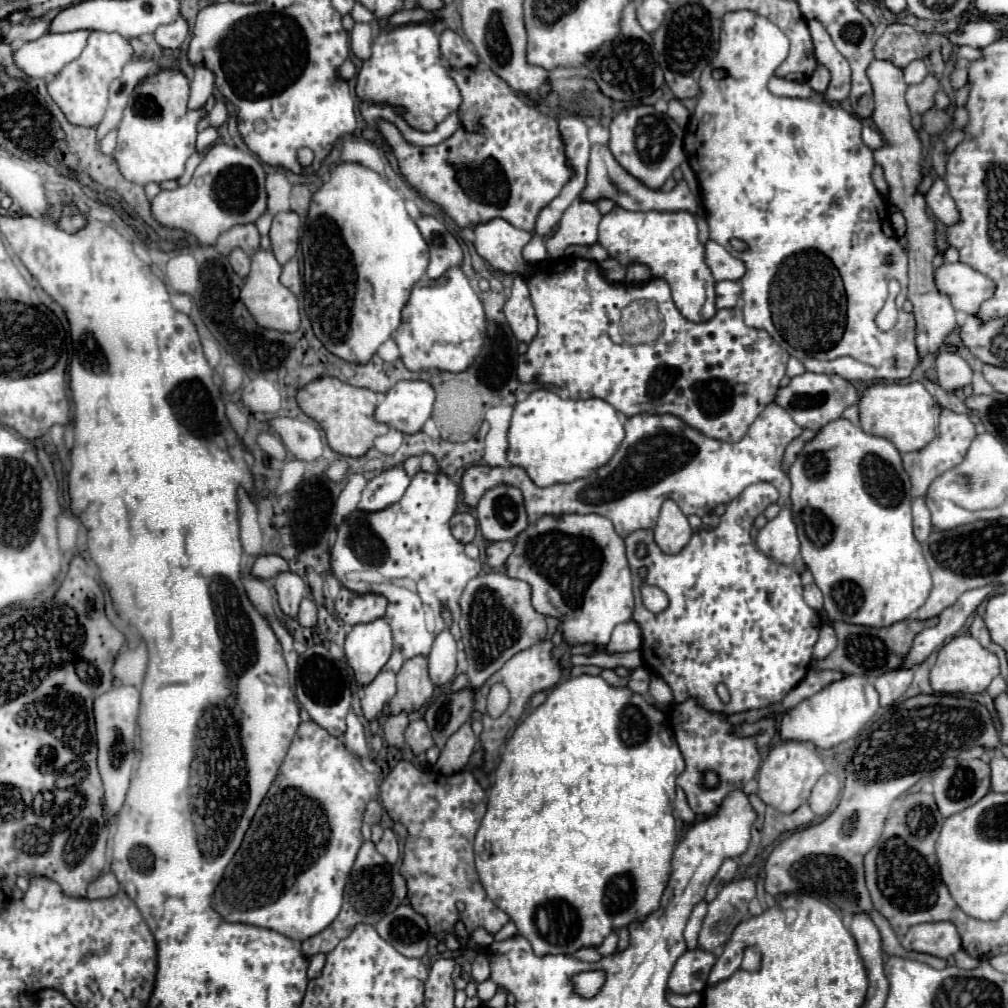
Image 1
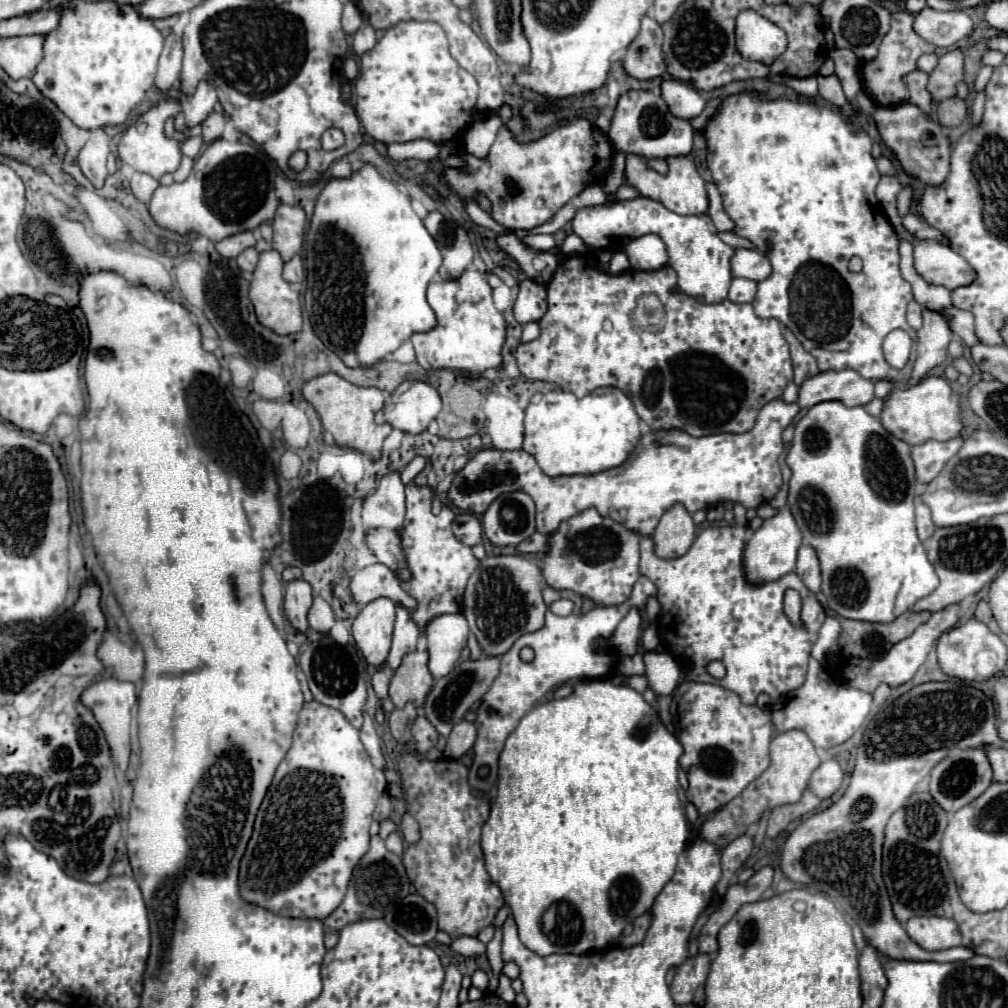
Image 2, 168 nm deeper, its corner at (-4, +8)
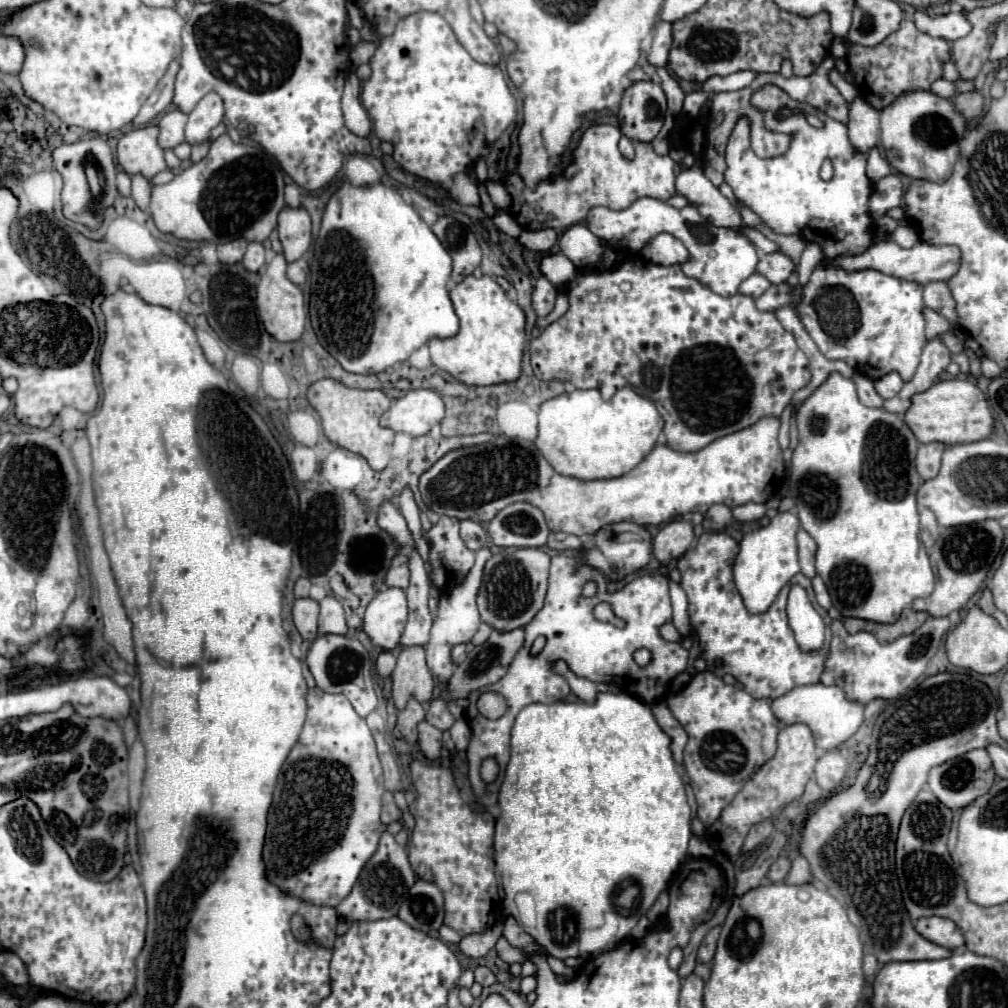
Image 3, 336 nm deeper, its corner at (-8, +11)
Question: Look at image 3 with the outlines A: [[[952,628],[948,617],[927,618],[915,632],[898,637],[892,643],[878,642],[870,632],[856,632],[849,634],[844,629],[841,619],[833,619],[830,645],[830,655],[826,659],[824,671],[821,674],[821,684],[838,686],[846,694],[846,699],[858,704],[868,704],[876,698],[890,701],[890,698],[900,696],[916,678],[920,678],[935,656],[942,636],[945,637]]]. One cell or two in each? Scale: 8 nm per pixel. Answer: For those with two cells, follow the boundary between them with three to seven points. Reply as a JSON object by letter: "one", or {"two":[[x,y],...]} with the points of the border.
{"A":"one"}

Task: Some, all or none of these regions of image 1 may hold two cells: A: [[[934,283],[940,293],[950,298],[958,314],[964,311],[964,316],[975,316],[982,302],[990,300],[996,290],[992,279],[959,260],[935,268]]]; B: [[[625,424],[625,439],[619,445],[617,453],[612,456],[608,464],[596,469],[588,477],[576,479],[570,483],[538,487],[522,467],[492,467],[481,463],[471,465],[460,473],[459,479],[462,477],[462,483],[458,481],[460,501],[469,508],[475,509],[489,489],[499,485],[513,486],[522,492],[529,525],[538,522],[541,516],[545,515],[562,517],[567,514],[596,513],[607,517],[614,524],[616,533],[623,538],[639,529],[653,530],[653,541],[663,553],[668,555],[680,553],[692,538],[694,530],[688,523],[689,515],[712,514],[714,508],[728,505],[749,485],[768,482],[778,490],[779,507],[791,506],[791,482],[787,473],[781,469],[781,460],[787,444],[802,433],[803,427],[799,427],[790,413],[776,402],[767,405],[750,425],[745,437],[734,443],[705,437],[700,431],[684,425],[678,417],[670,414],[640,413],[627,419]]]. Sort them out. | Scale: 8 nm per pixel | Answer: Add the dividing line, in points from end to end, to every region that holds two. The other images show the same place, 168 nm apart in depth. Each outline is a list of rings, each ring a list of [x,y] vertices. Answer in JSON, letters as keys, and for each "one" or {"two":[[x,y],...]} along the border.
{"A":"one","B":{"two":[[687,518],[677,505],[668,498],[659,508],[653,530]]}}

